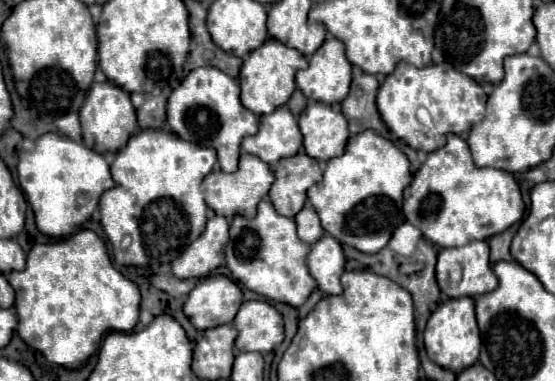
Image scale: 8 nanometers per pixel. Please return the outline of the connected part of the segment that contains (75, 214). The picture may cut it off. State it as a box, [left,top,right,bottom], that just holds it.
[18,133,116,239]

